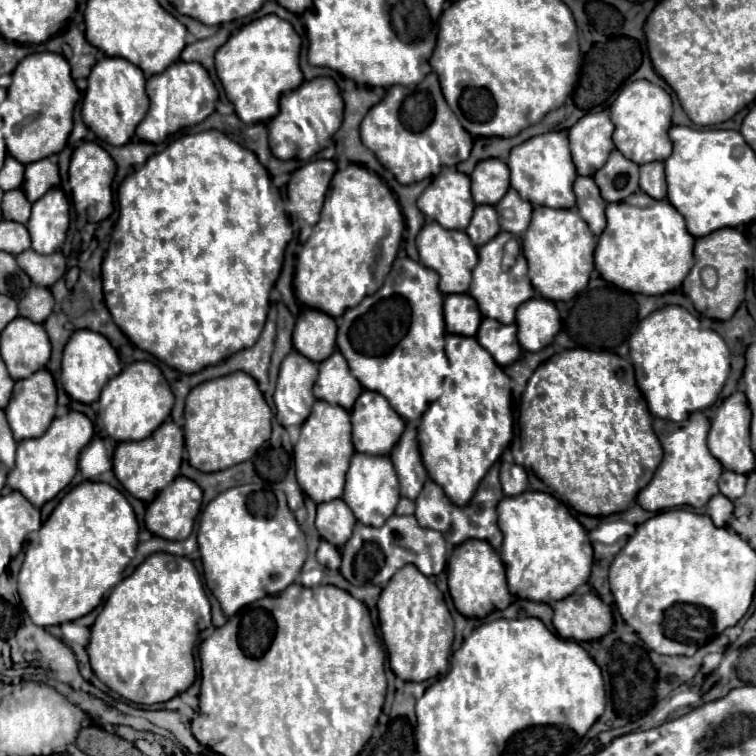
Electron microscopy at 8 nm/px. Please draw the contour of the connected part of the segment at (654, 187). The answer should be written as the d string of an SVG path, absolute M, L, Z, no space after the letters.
M660 161L640 165L640 189L654 199L666 199L664 165Z

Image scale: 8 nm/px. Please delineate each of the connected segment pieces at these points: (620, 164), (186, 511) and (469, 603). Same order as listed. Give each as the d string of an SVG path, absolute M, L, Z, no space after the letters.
M614 149L602 169L594 175L604 201L618 203L638 191L638 165Z
M180 475L148 505L146 527L158 537L182 541L192 533L200 505L202 489L192 479Z
M472 539L454 547L448 559L448 589L456 609L464 617L486 617L494 609L504 609L512 603L512 595L506 585L504 563L488 541Z

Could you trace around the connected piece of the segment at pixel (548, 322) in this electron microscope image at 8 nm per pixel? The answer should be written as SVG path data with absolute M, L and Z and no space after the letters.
M532 297L516 311L518 341L526 351L540 351L560 331L560 313L556 305L542 297Z

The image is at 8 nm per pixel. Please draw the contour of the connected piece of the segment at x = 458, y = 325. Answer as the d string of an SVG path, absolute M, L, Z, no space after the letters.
M464 293L464 295L446 295L444 319L446 319L448 333L472 337L480 327L482 315L476 301Z

